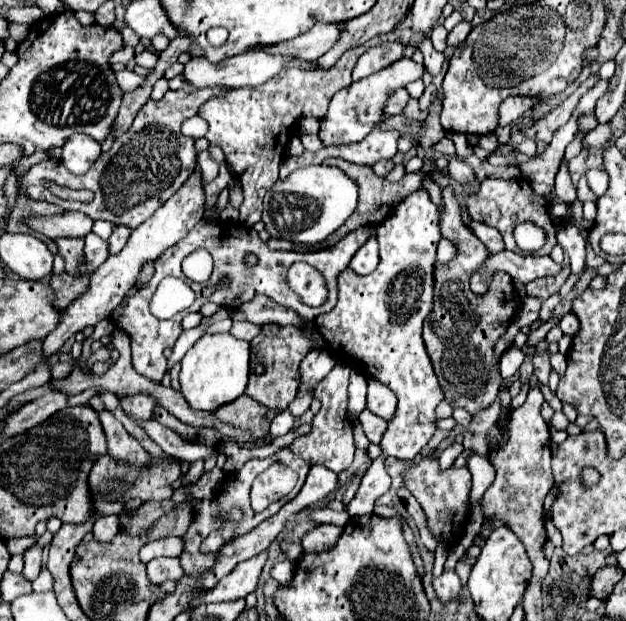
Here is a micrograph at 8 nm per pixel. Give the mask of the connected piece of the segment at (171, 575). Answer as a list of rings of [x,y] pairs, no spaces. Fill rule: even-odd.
[[[157,557],[147,563],[147,573],[151,581],[179,581],[183,577],[183,569],[179,565],[179,559],[169,559],[169,557]]]

